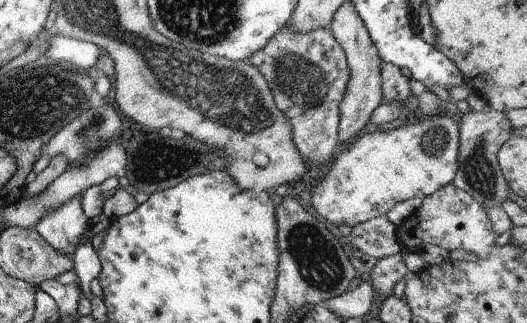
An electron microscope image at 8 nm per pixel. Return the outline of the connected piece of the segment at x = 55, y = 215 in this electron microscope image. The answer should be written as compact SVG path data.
M74 195L62 205L50 209L38 219L33 229L62 255L73 255L78 237L87 232L87 218L81 207L81 195Z

